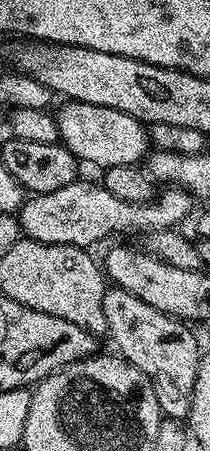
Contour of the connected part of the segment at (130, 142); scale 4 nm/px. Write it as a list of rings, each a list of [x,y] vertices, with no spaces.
[[[65,101],[63,105],[54,114],[60,142],[81,163],[89,162],[103,171],[114,168],[114,164],[134,166],[145,161],[150,150],[145,123],[126,112],[118,112],[118,108],[102,108],[98,104],[69,101]]]

